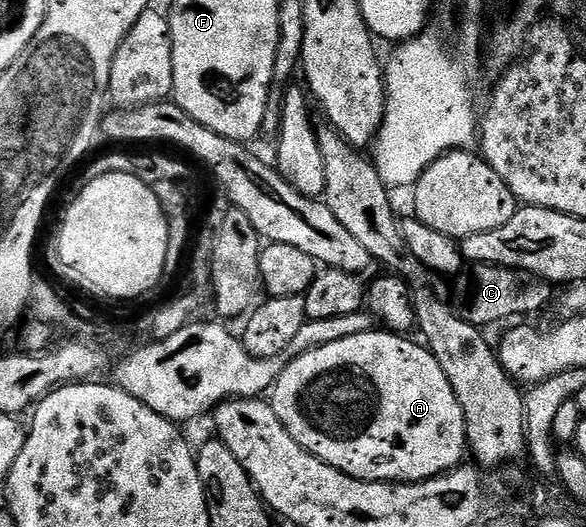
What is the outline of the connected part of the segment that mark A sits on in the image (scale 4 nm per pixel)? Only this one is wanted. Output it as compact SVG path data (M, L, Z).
M376 329L369 333L357 333L357 337L333 341L333 345L321 345L321 349L309 349L309 353L297 357L297 361L290 363L285 373L281 373L269 392L269 402L289 437L293 437L293 441L297 441L301 449L325 461L333 469L352 475L354 479L365 479L369 483L420 483L455 470L464 462L463 454L466 456L469 451L465 417L461 413L461 405L457 405L457 397L453 397L453 385L449 385L449 377L445 377L441 365L437 365L437 357L433 357L433 353L422 342L414 343L411 337L403 333Z

